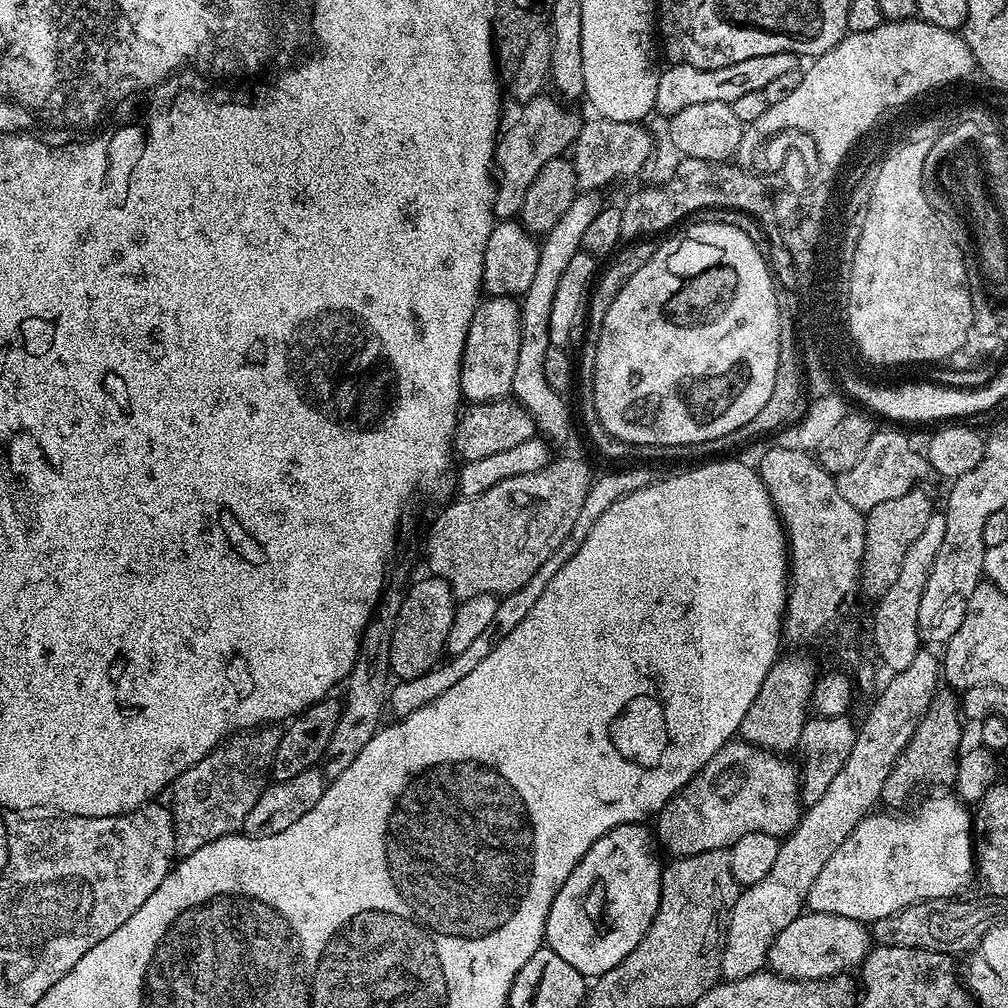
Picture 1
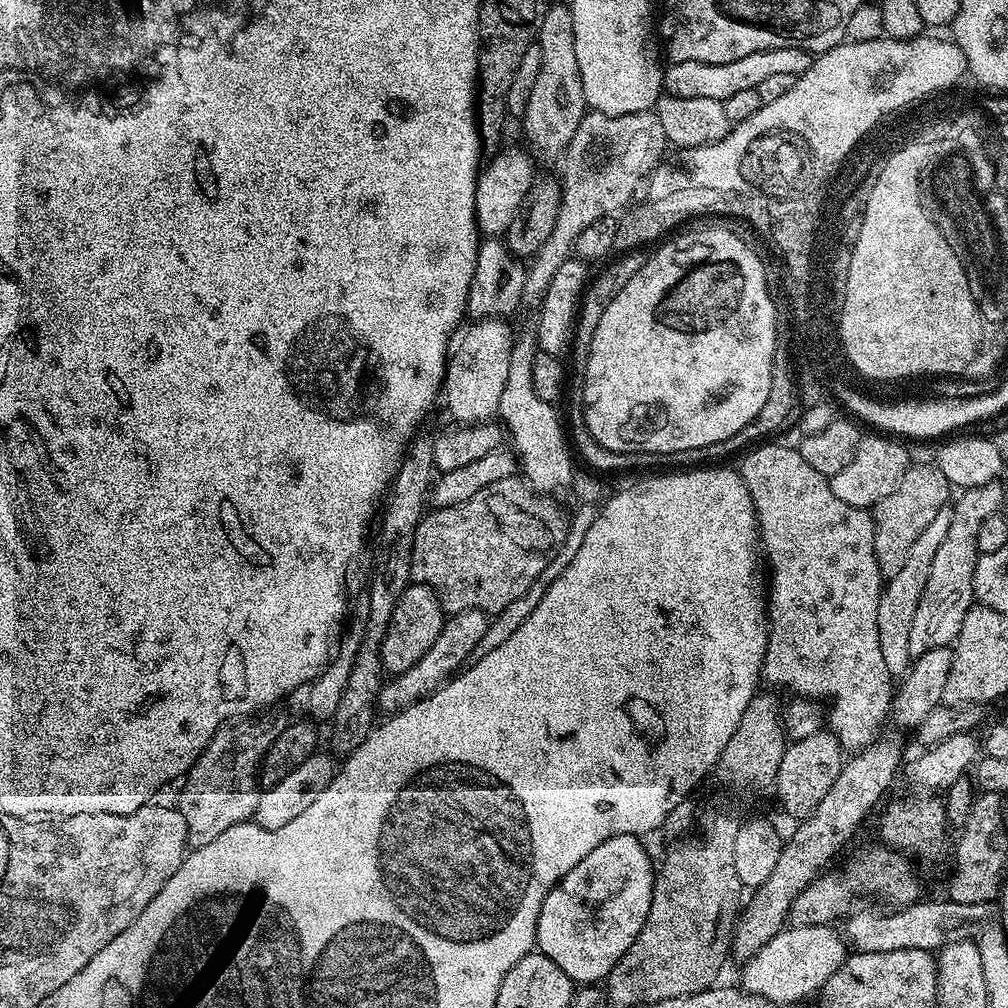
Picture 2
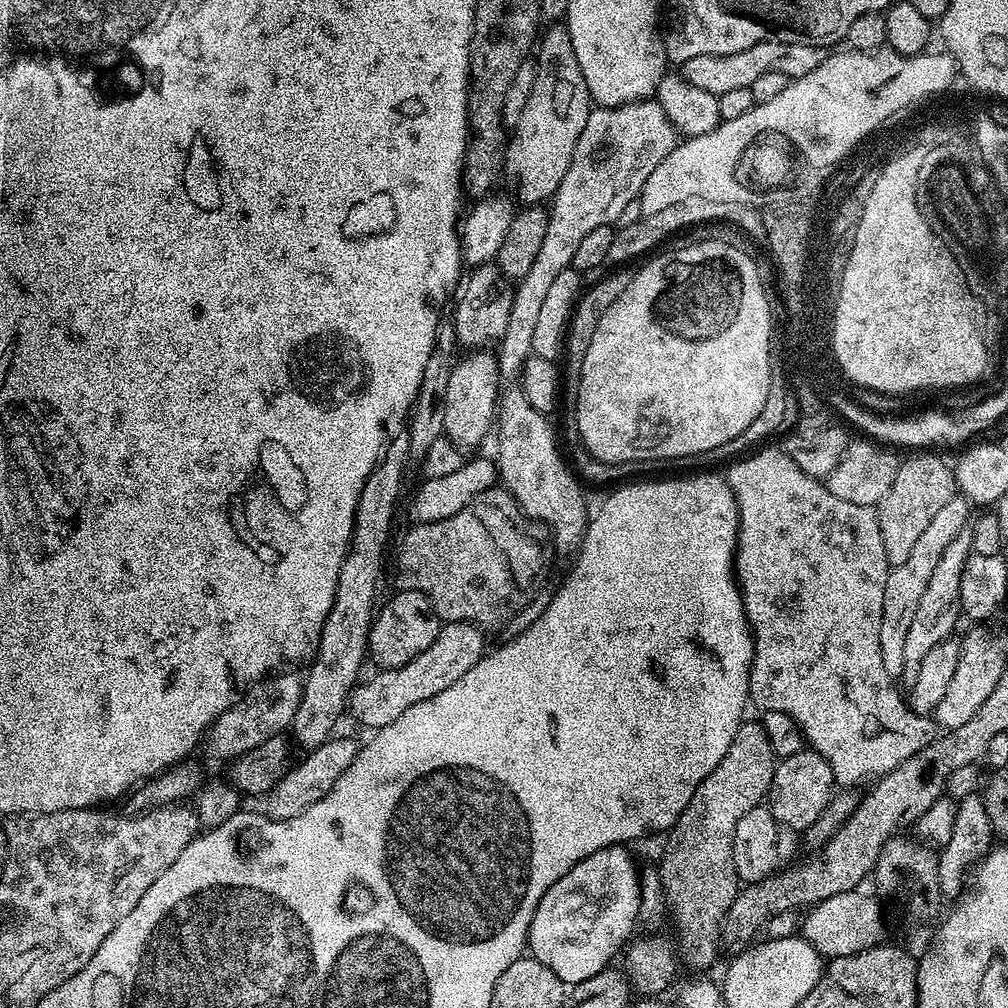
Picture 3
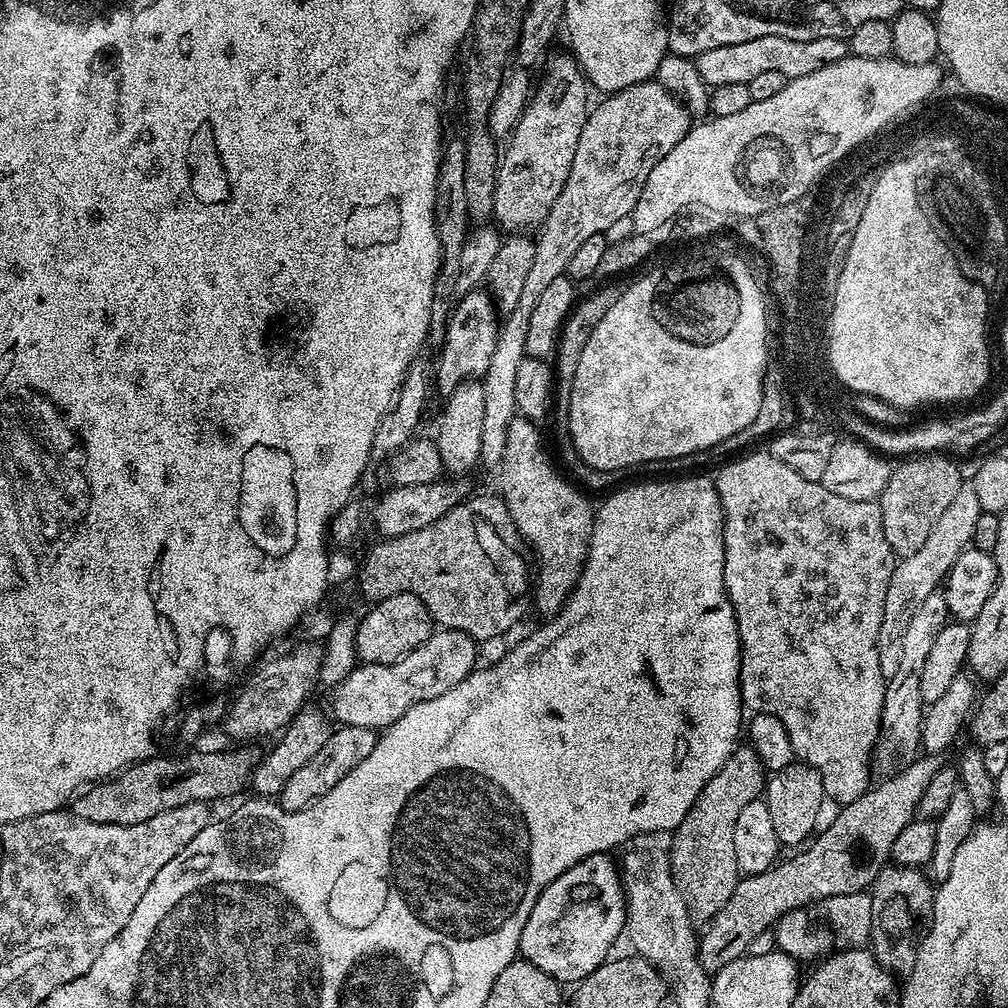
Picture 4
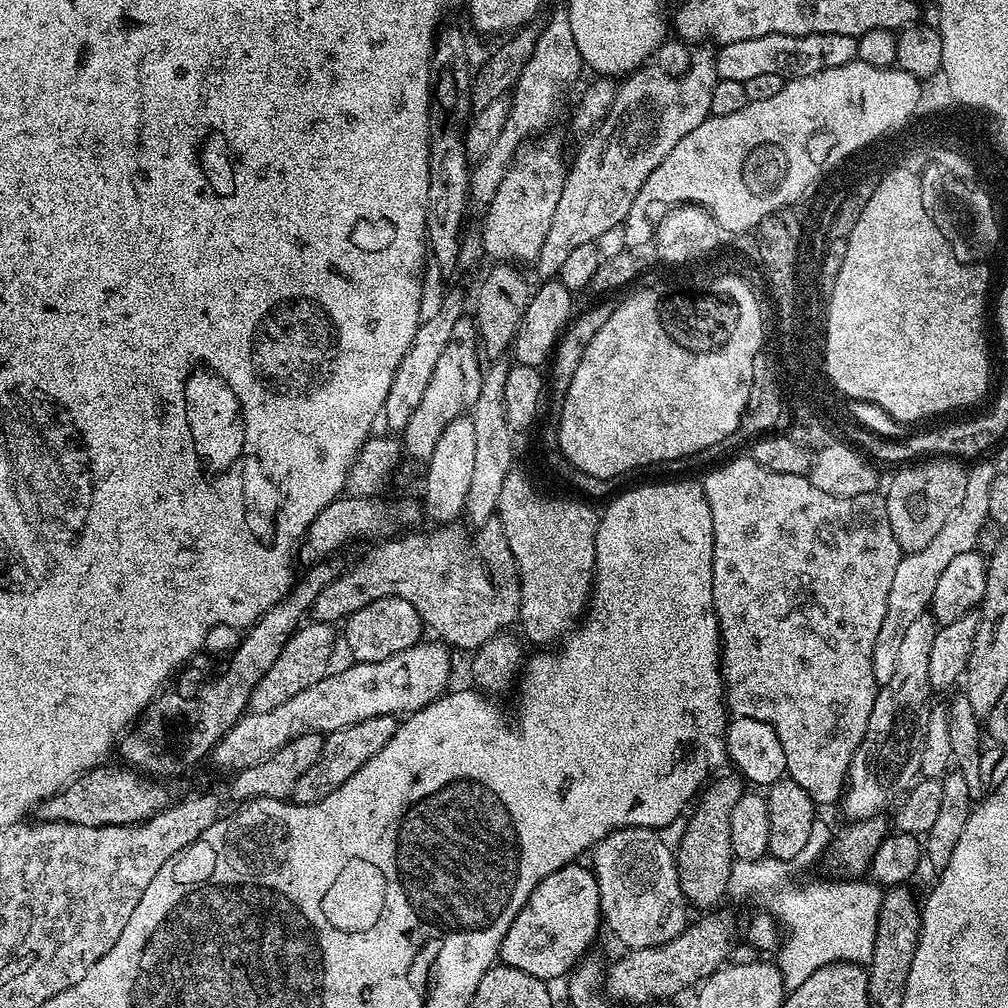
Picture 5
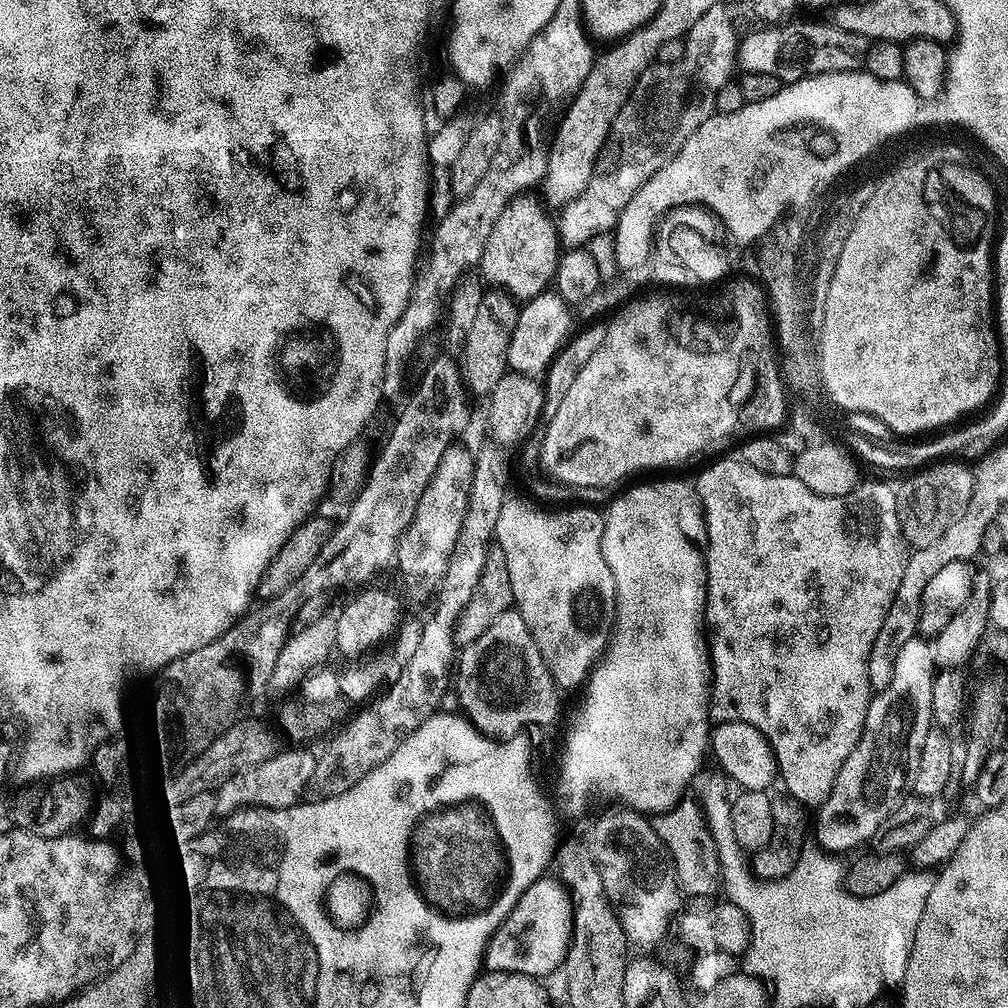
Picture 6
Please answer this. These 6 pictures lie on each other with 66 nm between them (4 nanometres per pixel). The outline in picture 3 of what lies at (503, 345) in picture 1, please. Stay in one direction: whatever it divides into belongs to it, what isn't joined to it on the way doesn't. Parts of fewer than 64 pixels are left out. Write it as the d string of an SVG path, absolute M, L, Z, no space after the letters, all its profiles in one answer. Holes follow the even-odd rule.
M472 350L461 355L453 366L450 374L450 382L447 383L446 391L446 416L443 435L447 436L457 448L469 450L476 448L484 440L484 435L491 433L494 421L498 415L498 401L502 395L502 377L500 367L496 361L495 351Z

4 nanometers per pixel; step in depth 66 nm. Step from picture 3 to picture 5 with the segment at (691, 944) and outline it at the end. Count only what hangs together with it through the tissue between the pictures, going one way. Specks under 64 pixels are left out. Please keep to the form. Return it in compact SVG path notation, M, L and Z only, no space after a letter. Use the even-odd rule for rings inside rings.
M731 775L724 776L721 780L713 779L699 793L691 809L692 817L684 828L684 837L681 838L680 845L675 845L674 848L676 869L684 899L689 905L696 907L697 904L698 907L704 908L700 910L715 909L719 905L716 903L723 896L729 895L728 883L734 859L730 846L730 810L734 810L738 798L746 791L745 781L739 775Z

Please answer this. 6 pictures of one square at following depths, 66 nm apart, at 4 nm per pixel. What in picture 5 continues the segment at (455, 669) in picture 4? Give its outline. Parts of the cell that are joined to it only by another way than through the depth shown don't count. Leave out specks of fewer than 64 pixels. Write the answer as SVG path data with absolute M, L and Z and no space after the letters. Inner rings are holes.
M432 638L429 644L415 644L413 648L402 650L377 664L349 663L344 673L333 671L274 710L249 711L237 722L240 725L240 766L236 772L258 766L258 762L275 756L282 746L286 746L286 742L302 734L337 732L370 718L399 717L400 712L411 714L427 704L433 704L449 691L452 655L454 652L449 645Z

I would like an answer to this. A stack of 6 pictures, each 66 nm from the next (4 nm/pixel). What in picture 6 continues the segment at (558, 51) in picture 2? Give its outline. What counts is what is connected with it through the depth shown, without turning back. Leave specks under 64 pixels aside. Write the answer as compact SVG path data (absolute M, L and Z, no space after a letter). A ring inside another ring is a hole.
M534 194L513 197L498 214L498 222L494 222L490 238L486 238L486 246L478 263L487 283L494 283L491 285L499 286L518 300L537 296L549 287L555 279L557 262L562 255L557 221L548 217L549 209L542 203L539 195L530 195Z

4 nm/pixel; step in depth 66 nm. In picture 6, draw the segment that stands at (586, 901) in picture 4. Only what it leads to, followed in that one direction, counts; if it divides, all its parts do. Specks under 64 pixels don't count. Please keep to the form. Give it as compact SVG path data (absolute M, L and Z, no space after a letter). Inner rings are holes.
M541 878L518 898L514 910L494 930L484 951L483 967L489 972L513 972L545 978L564 963L572 941L574 896L559 879Z

